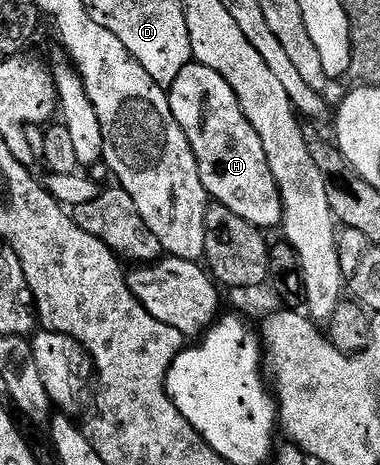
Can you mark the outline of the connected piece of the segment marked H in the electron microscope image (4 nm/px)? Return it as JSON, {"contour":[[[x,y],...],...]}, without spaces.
{"contour":[[[192,61],[183,66],[181,73],[177,73],[177,77],[166,88],[166,93],[169,109],[173,109],[173,117],[177,117],[177,125],[181,125],[193,149],[197,173],[201,173],[201,185],[205,185],[208,196],[214,202],[225,205],[225,209],[233,209],[237,217],[245,217],[245,221],[249,221],[255,227],[278,228],[283,217],[283,202],[273,181],[265,149],[261,149],[261,137],[257,137],[257,129],[253,129],[245,113],[241,113],[241,105],[233,89],[229,89],[229,81],[225,81],[225,77],[217,73],[217,69],[209,69],[209,65]]]}

